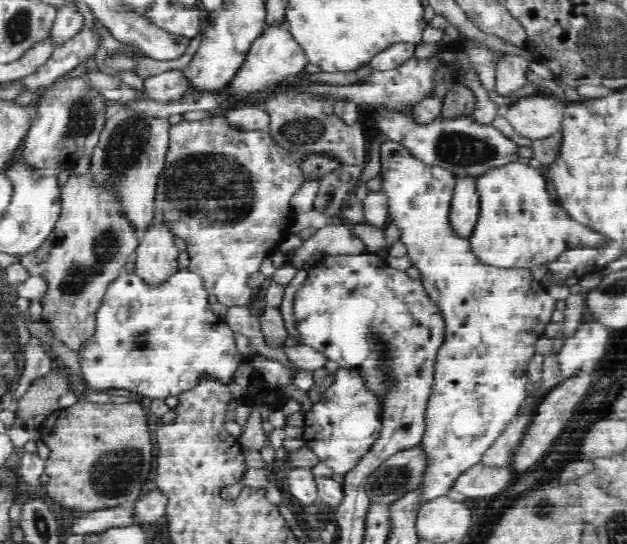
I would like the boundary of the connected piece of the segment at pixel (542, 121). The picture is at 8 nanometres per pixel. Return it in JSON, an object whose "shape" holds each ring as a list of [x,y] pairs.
{"shape":[[[537,92],[499,107],[497,114],[505,117],[519,136],[539,140],[561,128],[565,108],[563,100]]]}

